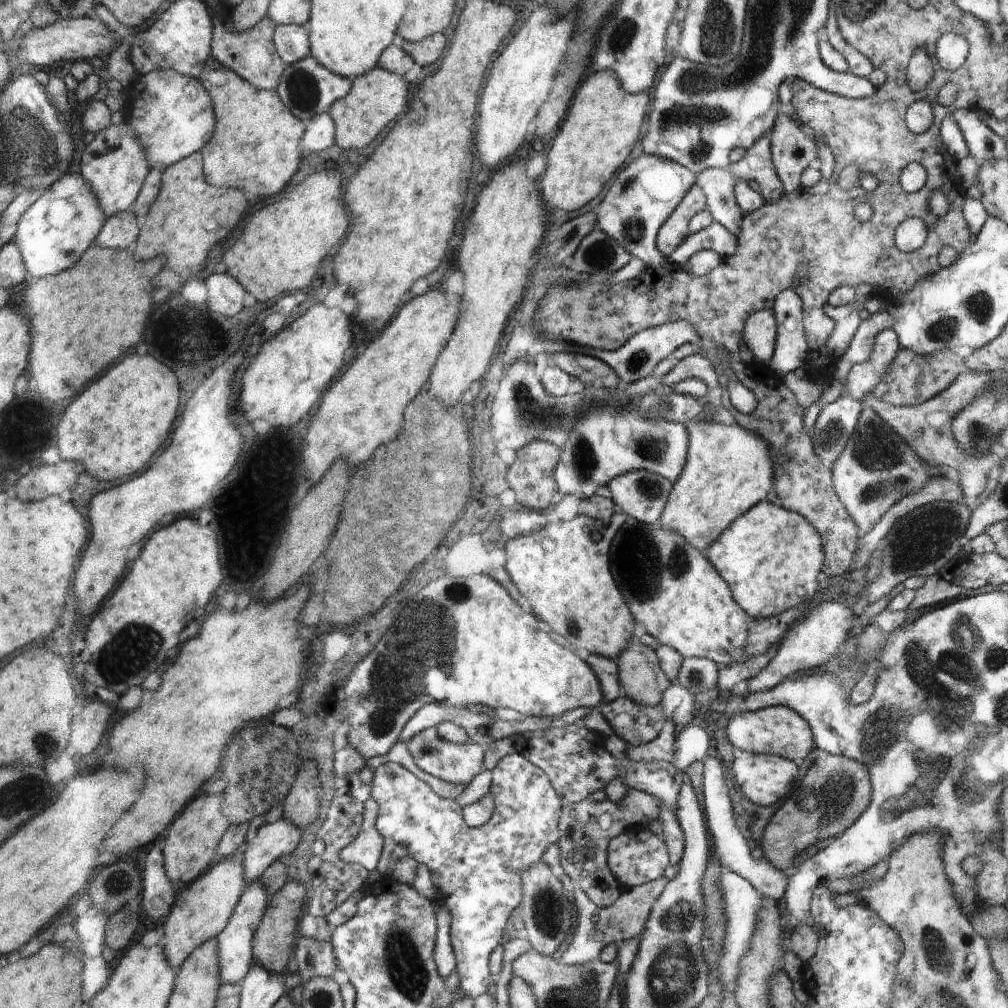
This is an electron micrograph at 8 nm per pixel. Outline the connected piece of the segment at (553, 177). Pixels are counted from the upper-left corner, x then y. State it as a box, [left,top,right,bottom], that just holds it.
[538,71,650,212]

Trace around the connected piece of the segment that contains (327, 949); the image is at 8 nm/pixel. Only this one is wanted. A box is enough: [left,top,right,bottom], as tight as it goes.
[293,936,337,984]

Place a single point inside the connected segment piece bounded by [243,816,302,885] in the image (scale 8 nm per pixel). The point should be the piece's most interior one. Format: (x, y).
(274, 841)

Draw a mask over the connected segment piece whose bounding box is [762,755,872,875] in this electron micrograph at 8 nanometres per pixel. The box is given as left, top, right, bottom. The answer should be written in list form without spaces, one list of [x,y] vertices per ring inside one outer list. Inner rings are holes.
[[[843,755],[818,758],[808,768],[806,776],[802,777],[800,786],[797,786],[792,796],[776,810],[768,828],[764,830],[762,847],[765,860],[772,862],[778,870],[787,875],[790,868],[800,862],[801,854],[808,846],[851,829],[871,805],[871,775],[864,766],[865,762]]]

